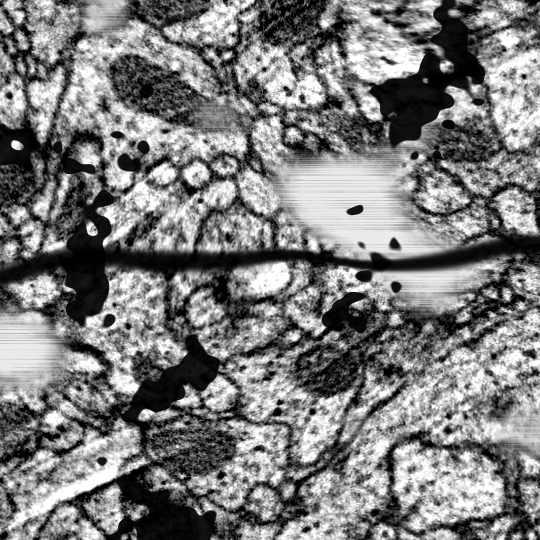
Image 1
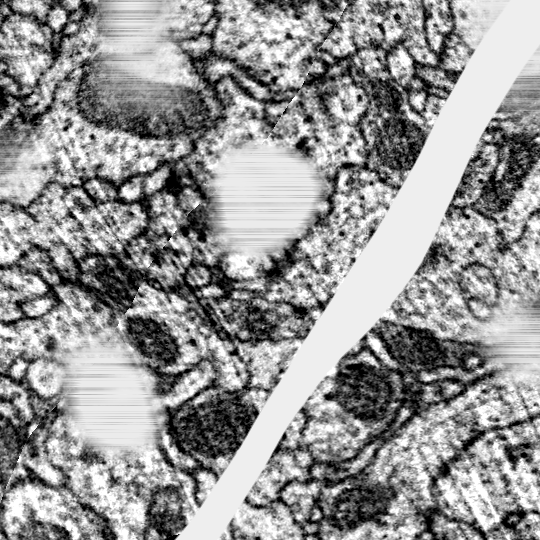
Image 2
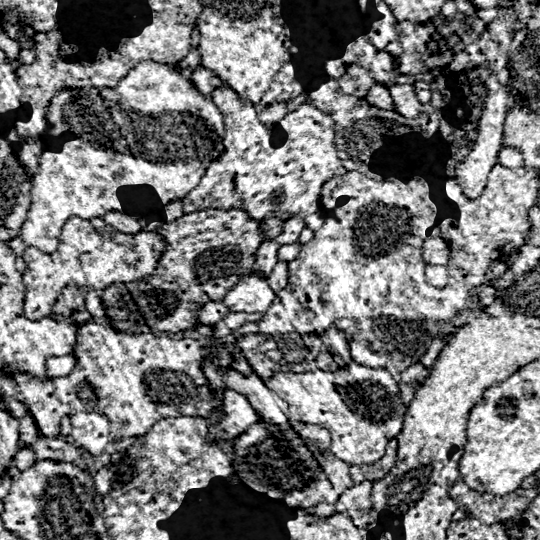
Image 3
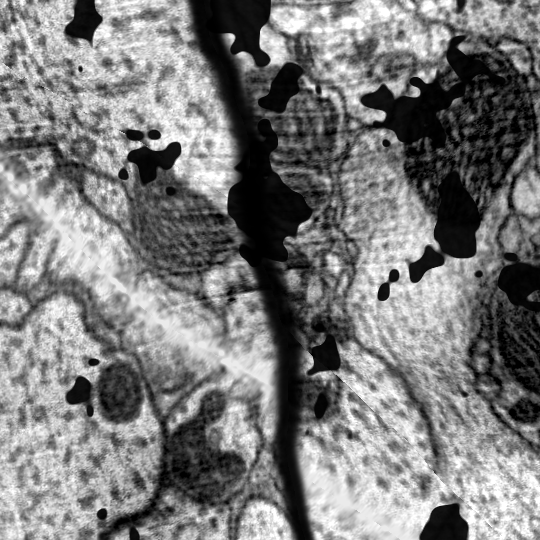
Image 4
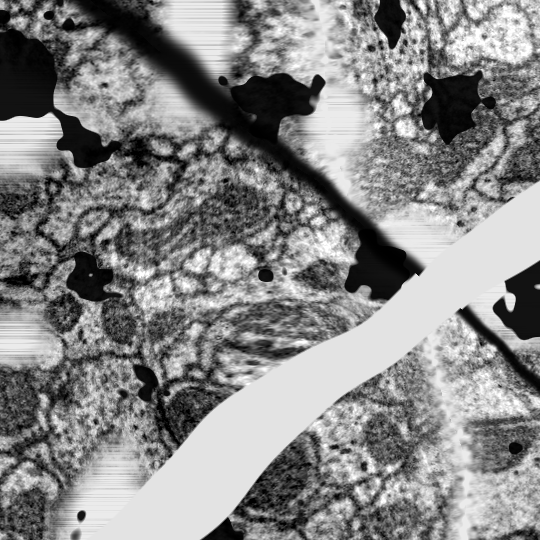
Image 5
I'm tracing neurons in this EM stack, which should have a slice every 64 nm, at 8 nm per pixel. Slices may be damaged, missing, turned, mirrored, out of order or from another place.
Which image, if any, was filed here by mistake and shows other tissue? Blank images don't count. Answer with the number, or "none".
4

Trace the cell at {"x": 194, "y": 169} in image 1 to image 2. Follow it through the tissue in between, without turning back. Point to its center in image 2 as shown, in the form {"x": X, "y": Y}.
{"x": 132, "y": 191}

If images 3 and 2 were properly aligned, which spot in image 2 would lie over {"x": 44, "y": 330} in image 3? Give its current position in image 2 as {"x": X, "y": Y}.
{"x": 10, "y": 277}

